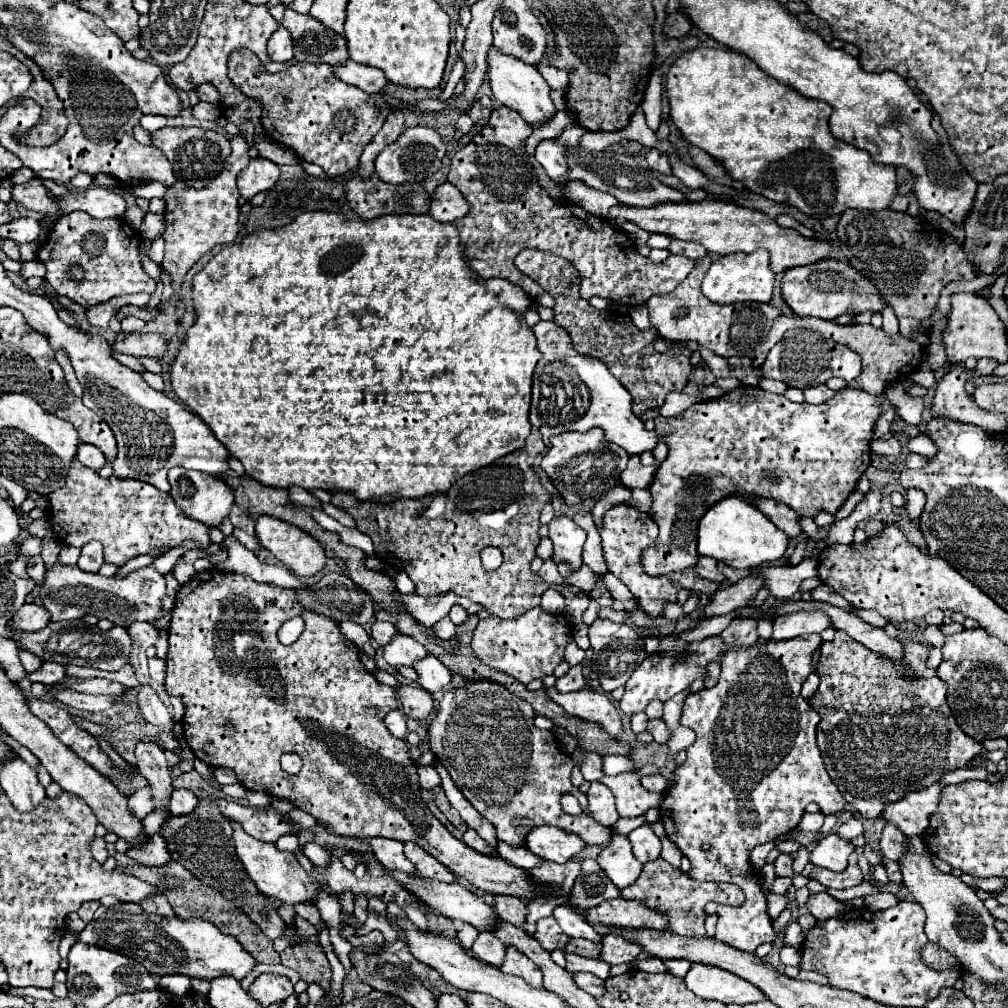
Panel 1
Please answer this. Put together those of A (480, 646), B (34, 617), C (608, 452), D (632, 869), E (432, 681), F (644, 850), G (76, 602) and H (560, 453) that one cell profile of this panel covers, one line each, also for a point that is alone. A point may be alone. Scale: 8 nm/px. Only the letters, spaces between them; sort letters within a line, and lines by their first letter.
A
B
C H
D
E
F
G

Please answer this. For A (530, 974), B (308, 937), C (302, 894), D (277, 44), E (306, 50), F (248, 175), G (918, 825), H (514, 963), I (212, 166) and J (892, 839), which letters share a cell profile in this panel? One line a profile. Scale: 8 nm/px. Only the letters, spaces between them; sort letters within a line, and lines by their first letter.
A H
B
C
D
E
F
G
I
J

